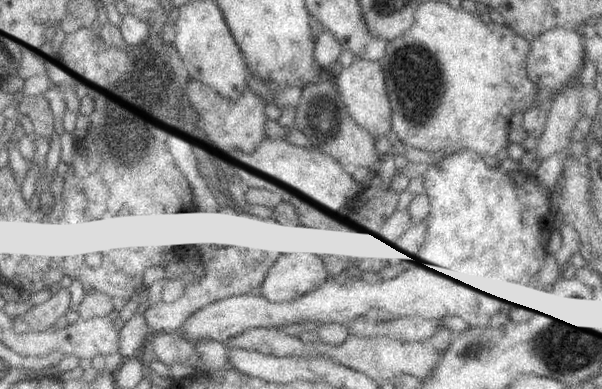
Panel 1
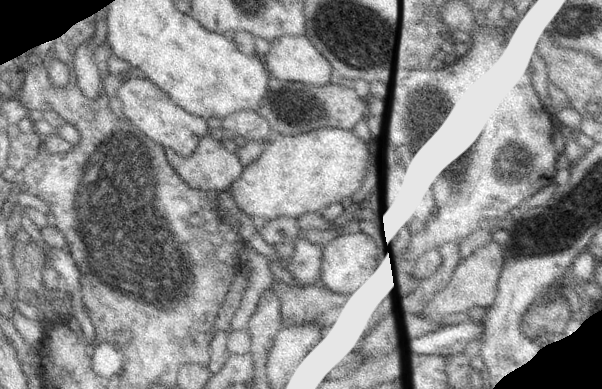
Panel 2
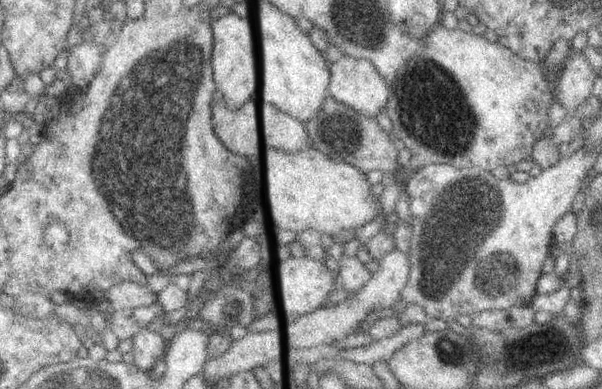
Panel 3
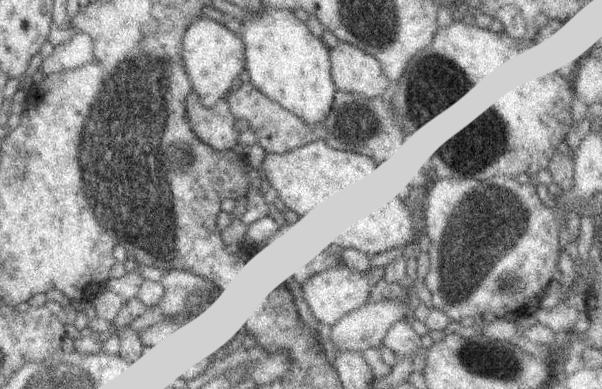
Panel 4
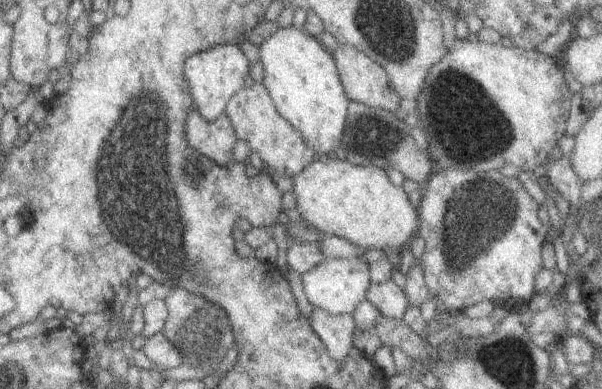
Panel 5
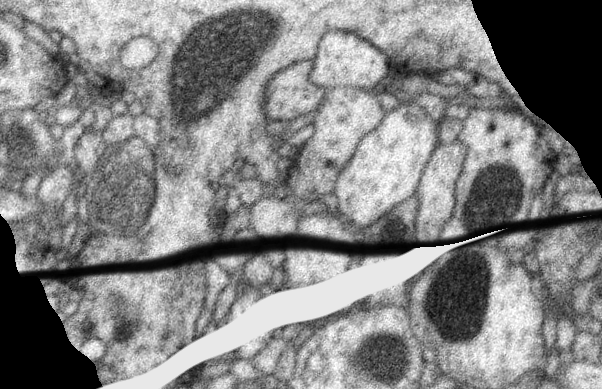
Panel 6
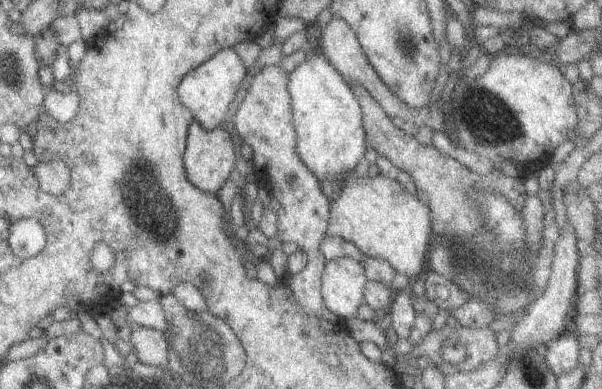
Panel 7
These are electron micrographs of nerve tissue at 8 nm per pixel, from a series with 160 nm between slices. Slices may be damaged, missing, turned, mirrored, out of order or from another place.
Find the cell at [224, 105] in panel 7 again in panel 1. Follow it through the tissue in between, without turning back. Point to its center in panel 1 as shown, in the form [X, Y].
[205, 46]

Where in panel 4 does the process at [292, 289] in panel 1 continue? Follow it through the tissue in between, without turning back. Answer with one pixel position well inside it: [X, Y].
[332, 294]

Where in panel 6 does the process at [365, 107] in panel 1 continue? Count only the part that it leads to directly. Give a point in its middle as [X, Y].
[436, 190]

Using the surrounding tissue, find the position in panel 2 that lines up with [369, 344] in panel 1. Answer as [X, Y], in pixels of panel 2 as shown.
[427, 296]

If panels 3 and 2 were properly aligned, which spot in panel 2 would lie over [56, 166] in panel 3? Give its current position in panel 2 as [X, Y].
[69, 298]

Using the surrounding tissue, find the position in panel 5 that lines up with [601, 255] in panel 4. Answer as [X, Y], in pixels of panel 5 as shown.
[592, 244]

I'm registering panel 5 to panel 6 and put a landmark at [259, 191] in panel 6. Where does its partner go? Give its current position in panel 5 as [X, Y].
[269, 224]

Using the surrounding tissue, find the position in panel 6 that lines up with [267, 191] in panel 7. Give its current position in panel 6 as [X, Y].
[286, 171]

